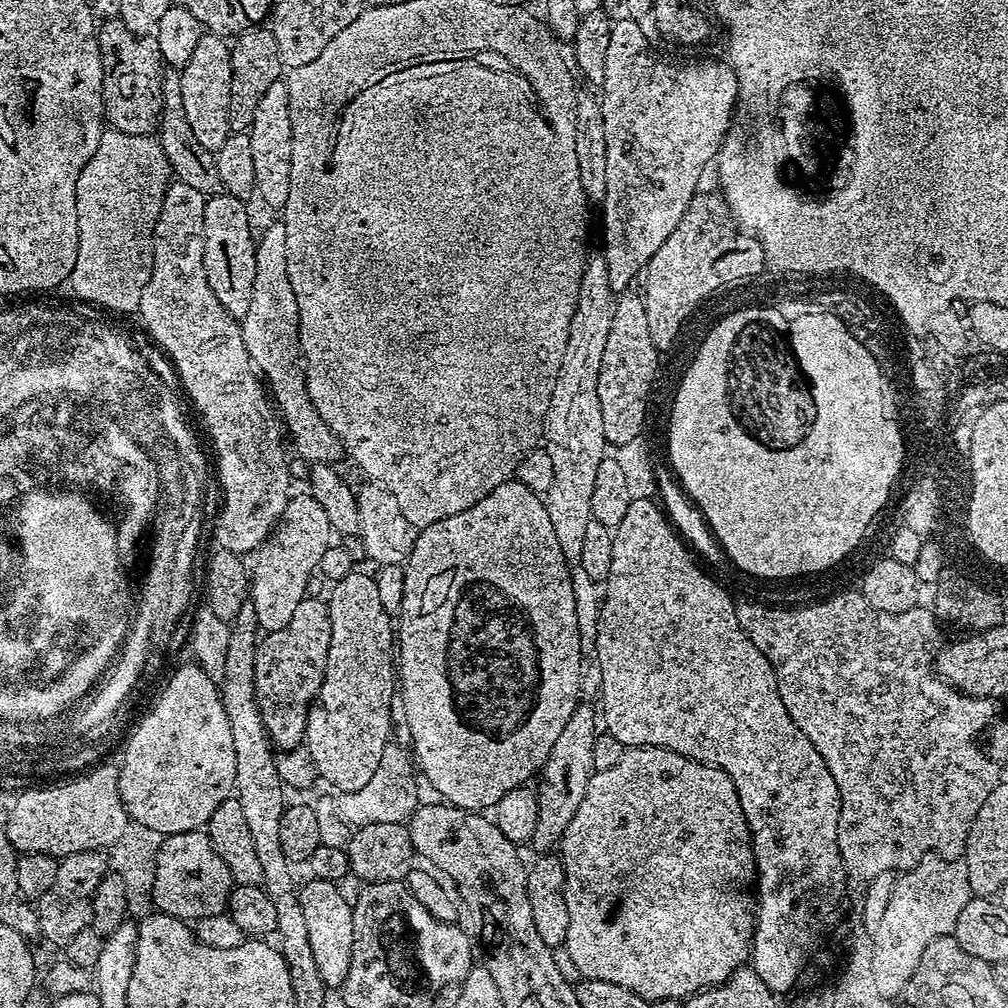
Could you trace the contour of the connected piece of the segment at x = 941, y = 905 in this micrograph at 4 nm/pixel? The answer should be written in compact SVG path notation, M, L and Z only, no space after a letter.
M929 854L903 873L893 883L890 902L886 902L886 910L882 910L878 926L870 933L877 946L872 966L875 988L887 998L899 997L906 982L914 978L914 970L918 970L918 961L926 946L940 936L955 933L958 914L962 914L962 906L966 906L973 896L964 869L956 860Z

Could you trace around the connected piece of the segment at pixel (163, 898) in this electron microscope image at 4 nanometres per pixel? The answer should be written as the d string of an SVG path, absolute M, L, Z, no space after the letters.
M203 831L173 832L161 839L154 861L151 895L156 896L155 907L185 922L210 918L228 907L234 881L226 862L218 858L212 843Z

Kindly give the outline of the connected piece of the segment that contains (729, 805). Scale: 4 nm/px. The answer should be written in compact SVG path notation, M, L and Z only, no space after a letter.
M625 748L622 758L614 766L601 772L593 771L578 812L570 819L559 842L558 855L564 867L566 911L570 913L570 930L566 930L563 948L569 951L570 959L578 966L583 979L615 982L618 986L626 986L626 990L634 990L634 994L649 1002L662 998L683 1001L715 984L726 982L739 968L745 967L752 947L754 896L751 891L743 892L740 887L753 883L756 861L752 858L752 835L738 802L738 790L734 790L734 782L730 782L720 768L665 748Z

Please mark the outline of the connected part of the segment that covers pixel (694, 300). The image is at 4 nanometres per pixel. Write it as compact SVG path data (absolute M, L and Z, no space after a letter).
M701 191L694 198L695 203L686 206L686 214L682 214L682 222L674 226L670 238L658 246L654 258L644 267L642 295L646 306L646 323L650 330L650 342L654 342L657 350L665 350L676 340L684 319L703 302L707 296L717 295L721 291L716 285L718 280L708 280L708 270L712 270L710 262L728 250L732 244L731 219L725 215L724 204L720 204L723 195L715 191Z

